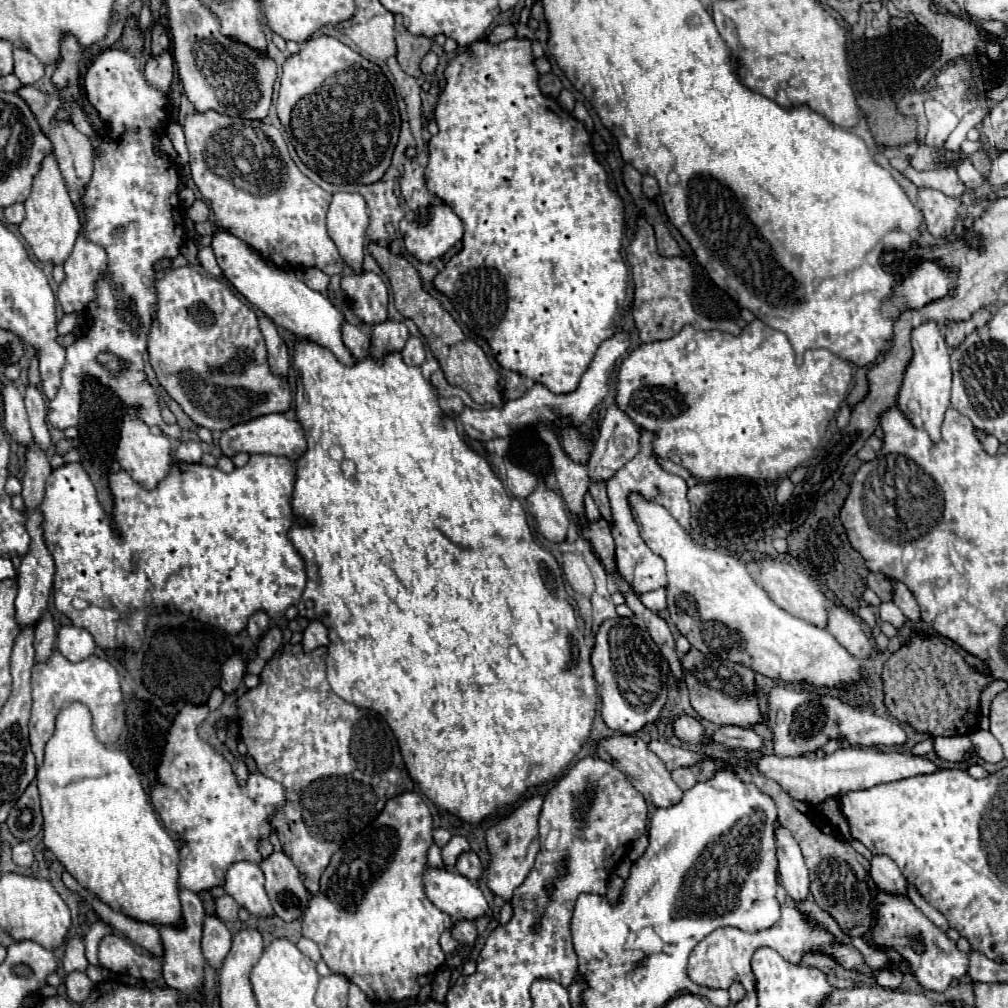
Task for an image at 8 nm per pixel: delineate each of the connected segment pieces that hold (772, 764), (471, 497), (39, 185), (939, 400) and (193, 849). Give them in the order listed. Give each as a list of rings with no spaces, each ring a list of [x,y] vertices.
[[[839,748],[831,756],[799,756],[799,758],[779,758],[773,754],[761,756],[757,762],[763,776],[775,780],[791,798],[805,804],[821,804],[823,800],[845,794],[849,790],[867,790],[869,786],[877,786],[883,782],[895,782],[903,778],[911,778],[917,774],[931,774],[937,766],[921,756],[891,752],[885,754],[875,748]]]
[[[345,318],[343,326],[341,326],[341,336],[343,336],[343,344],[349,348],[351,356],[355,358],[355,364],[353,366],[345,366],[341,364],[335,354],[323,346],[319,346],[317,342],[309,340],[309,338],[297,338],[295,344],[293,344],[293,370],[295,370],[295,376],[297,376],[297,388],[295,388],[295,420],[301,424],[303,428],[303,434],[305,434],[305,440],[307,440],[307,450],[293,462],[295,464],[295,486],[293,486],[293,496],[291,496],[291,510],[293,510],[293,526],[289,528],[289,540],[293,544],[293,548],[303,556],[305,560],[305,572],[307,572],[307,586],[305,586],[305,592],[299,600],[299,614],[309,618],[309,620],[319,620],[327,626],[329,630],[329,654],[327,654],[327,680],[331,684],[331,690],[359,706],[359,708],[367,708],[367,710],[373,710],[373,712],[379,712],[391,726],[397,742],[399,742],[399,748],[401,748],[401,756],[403,756],[403,762],[405,762],[405,768],[409,772],[409,776],[419,784],[421,792],[441,810],[447,810],[451,814],[457,814],[459,818],[471,822],[471,824],[477,824],[481,822],[487,814],[495,812],[499,806],[503,804],[509,804],[509,802],[515,802],[517,798],[521,798],[521,794],[531,788],[531,786],[539,786],[547,780],[553,780],[557,778],[565,766],[573,760],[573,756],[581,750],[581,744],[587,740],[589,736],[589,730],[591,730],[591,722],[593,722],[593,716],[595,716],[595,704],[597,704],[597,688],[595,688],[595,678],[593,678],[593,668],[591,668],[591,662],[589,662],[589,648],[585,646],[585,622],[583,618],[577,614],[575,616],[575,610],[571,606],[571,600],[569,600],[569,594],[565,592],[565,584],[563,584],[563,572],[557,564],[557,560],[545,552],[541,546],[537,546],[533,542],[533,534],[529,530],[529,524],[525,522],[525,510],[521,506],[521,502],[513,496],[509,496],[503,488],[503,482],[493,474],[491,466],[487,464],[487,460],[483,456],[479,456],[475,450],[471,450],[463,438],[459,436],[457,432],[457,426],[453,422],[453,418],[443,410],[441,406],[441,396],[435,392],[435,386],[423,376],[421,368],[419,366],[407,366],[401,358],[401,352],[397,354],[385,354],[383,358],[373,358],[371,356],[371,330],[373,326],[369,326],[367,322],[355,322],[353,318]]]
[[[49,152],[43,158],[41,170],[37,172],[37,176],[33,180],[33,190],[31,190],[29,198],[25,200],[25,210],[27,210],[27,214],[25,214],[25,220],[19,224],[19,230],[21,230],[23,238],[31,244],[35,256],[41,262],[63,264],[73,250],[81,224],[77,218],[77,210],[65,188],[65,178],[57,166],[55,152]]]
[[[925,322],[917,326],[917,330],[913,330],[911,334],[911,346],[913,346],[913,358],[909,360],[909,366],[905,370],[897,404],[915,426],[927,430],[931,440],[937,442],[941,438],[943,414],[949,408],[949,390],[951,390],[949,346],[943,336],[943,326],[937,326],[937,322]]]
[[[187,708],[177,714],[169,730],[157,776],[159,782],[151,792],[151,802],[165,828],[177,832],[183,842],[179,850],[179,886],[191,892],[209,890],[223,884],[229,864],[237,860],[261,862],[257,838],[269,836],[273,830],[267,816],[283,806],[285,790],[261,772],[249,774],[247,786],[239,788],[229,762],[199,738],[195,726],[189,726]]]

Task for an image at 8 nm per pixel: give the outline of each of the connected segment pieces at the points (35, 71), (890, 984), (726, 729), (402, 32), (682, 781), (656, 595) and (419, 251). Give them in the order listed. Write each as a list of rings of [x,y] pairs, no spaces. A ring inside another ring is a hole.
[[[13,48],[13,56],[15,56],[13,74],[19,80],[23,80],[25,86],[31,86],[43,78],[43,64],[33,54],[29,54],[25,48]]]
[[[883,968],[877,976],[877,984],[881,988],[887,988],[887,990],[895,990],[901,986],[901,980],[903,980],[903,974],[897,970],[897,968]]]
[[[721,726],[711,734],[715,744],[727,744],[729,748],[747,748],[747,750],[761,750],[763,738],[755,732],[739,726]]]
[[[395,16],[395,40],[397,40],[397,62],[409,76],[421,76],[419,62],[431,50],[433,40],[425,36],[413,36],[405,30],[403,18]]]
[[[677,768],[671,772],[671,778],[675,780],[675,784],[681,788],[681,790],[689,790],[691,786],[697,784],[697,776],[691,768]]]
[[[657,588],[657,590],[653,590],[653,592],[645,592],[645,594],[641,594],[639,598],[641,598],[641,602],[643,602],[649,610],[653,610],[653,612],[665,610],[665,588]]]
[[[437,204],[437,206],[427,206],[427,208],[419,208],[415,212],[407,212],[405,218],[399,224],[399,232],[403,234],[403,242],[405,248],[421,262],[433,262],[437,258],[441,258],[449,248],[457,246],[463,240],[463,232],[465,226],[461,222],[461,218],[453,212],[451,206],[447,204]]]

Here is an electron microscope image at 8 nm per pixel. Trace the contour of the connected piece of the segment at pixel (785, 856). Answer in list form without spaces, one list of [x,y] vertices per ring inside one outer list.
[[[783,826],[775,830],[775,848],[783,888],[793,900],[803,900],[809,894],[809,872],[803,862],[797,840]]]

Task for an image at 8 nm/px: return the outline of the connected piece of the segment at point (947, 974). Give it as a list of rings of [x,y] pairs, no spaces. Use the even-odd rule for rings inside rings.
[[[879,890],[875,896],[875,924],[871,926],[871,944],[877,948],[893,948],[899,952],[913,968],[917,982],[923,988],[945,992],[951,984],[951,980],[961,978],[967,972],[969,956],[965,952],[957,950],[957,944],[939,930],[905,894],[885,894],[885,890]]]

